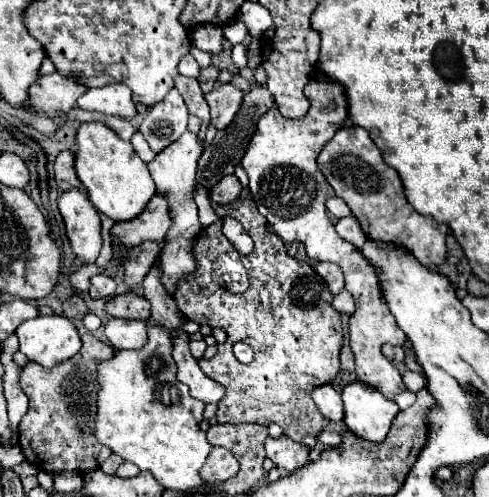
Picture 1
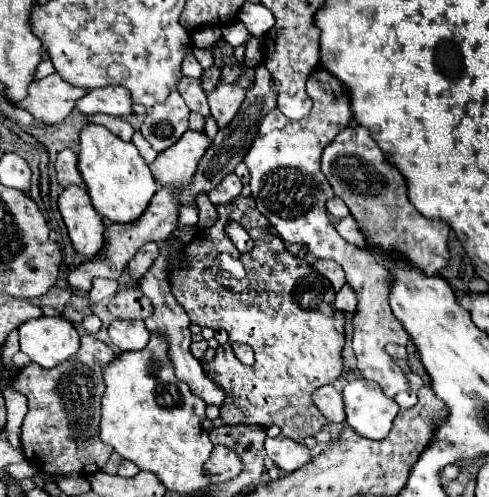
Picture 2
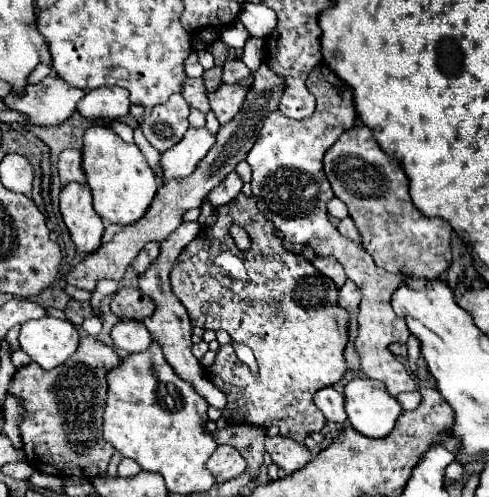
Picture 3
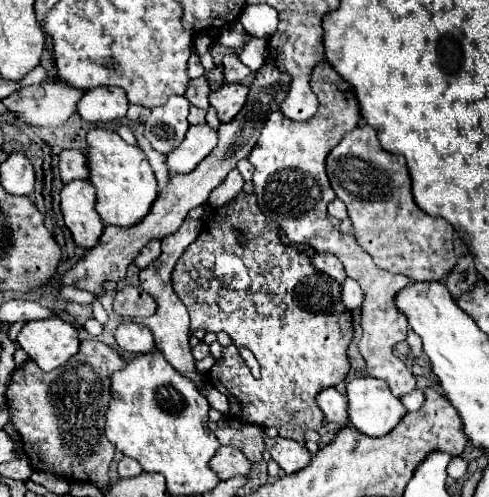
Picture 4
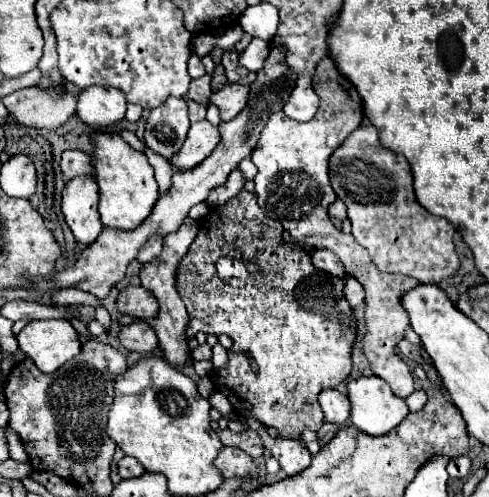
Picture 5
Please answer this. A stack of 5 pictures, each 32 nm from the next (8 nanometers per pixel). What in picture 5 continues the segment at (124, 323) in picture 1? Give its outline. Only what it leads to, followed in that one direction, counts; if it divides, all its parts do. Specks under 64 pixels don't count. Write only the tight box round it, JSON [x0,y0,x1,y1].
[118,322,158,354]

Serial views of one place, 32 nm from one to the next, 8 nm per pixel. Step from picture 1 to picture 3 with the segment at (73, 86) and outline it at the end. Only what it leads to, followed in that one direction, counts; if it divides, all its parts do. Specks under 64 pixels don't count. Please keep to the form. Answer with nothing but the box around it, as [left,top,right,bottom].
[4,74,84,126]

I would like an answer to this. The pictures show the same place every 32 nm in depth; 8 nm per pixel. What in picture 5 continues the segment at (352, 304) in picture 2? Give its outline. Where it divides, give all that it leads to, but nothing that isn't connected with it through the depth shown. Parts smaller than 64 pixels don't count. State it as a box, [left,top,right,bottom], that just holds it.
[344,278,364,308]

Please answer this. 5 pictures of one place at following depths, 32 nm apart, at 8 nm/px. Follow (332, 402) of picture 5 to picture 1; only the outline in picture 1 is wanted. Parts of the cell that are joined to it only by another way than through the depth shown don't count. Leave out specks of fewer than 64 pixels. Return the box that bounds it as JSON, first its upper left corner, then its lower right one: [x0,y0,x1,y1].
[312,384,344,420]

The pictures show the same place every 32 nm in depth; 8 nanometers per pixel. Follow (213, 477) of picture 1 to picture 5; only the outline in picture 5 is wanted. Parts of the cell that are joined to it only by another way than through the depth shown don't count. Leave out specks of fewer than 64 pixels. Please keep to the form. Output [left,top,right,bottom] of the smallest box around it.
[214,446,256,480]

